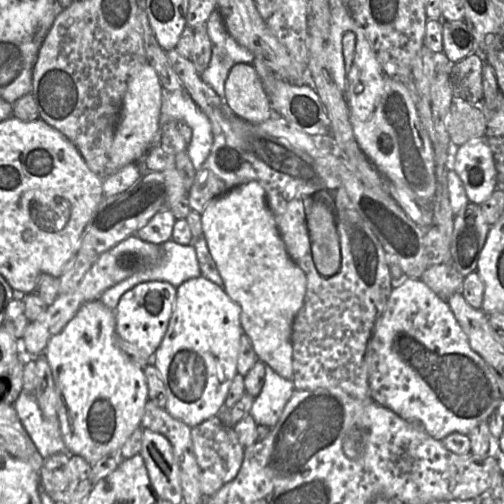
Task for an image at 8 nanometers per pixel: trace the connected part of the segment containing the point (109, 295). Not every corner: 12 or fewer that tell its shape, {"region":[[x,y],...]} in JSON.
{"region":[[169,240],[157,265],[107,289],[99,300],[115,310],[140,283],[177,288],[202,275],[193,245]]}

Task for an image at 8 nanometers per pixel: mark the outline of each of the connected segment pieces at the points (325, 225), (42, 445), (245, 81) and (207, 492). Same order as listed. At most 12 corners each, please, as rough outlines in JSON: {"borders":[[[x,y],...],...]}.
{"borders":[[[313,197],[307,219],[315,267],[340,269],[339,236],[327,204]],[[34,393],[13,407],[44,459],[69,453],[58,417],[44,417]],[[235,64],[225,82],[229,107],[260,124],[273,117],[252,64]],[[217,416],[192,427],[201,490],[236,477],[245,448]]]}

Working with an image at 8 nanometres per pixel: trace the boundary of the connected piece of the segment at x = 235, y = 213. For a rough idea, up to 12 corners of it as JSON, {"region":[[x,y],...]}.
{"region":[[235,187],[201,213],[259,361],[293,379],[306,294],[264,188]]}

